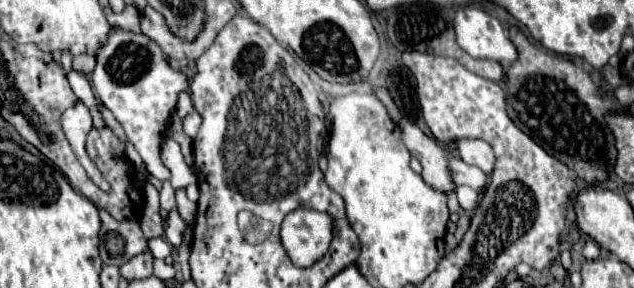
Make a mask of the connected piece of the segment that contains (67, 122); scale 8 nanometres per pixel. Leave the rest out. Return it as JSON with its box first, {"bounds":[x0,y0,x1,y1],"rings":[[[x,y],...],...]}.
{"bounds":[62,102,110,190],"rings":[[[76,102],[72,108],[68,108],[64,114],[62,114],[62,128],[64,128],[64,134],[74,150],[74,154],[78,156],[80,164],[86,168],[86,174],[90,176],[90,180],[100,188],[100,190],[110,190],[110,184],[104,180],[104,176],[100,174],[100,170],[96,170],[96,164],[88,158],[86,150],[84,150],[84,138],[86,138],[86,132],[92,128],[92,116],[90,116],[90,110],[82,104],[82,102]]]}

